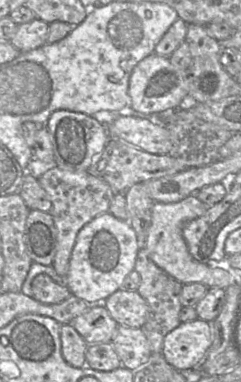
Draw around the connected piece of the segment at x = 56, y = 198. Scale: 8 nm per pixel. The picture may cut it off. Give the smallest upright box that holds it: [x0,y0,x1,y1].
[39,166,114,278]

